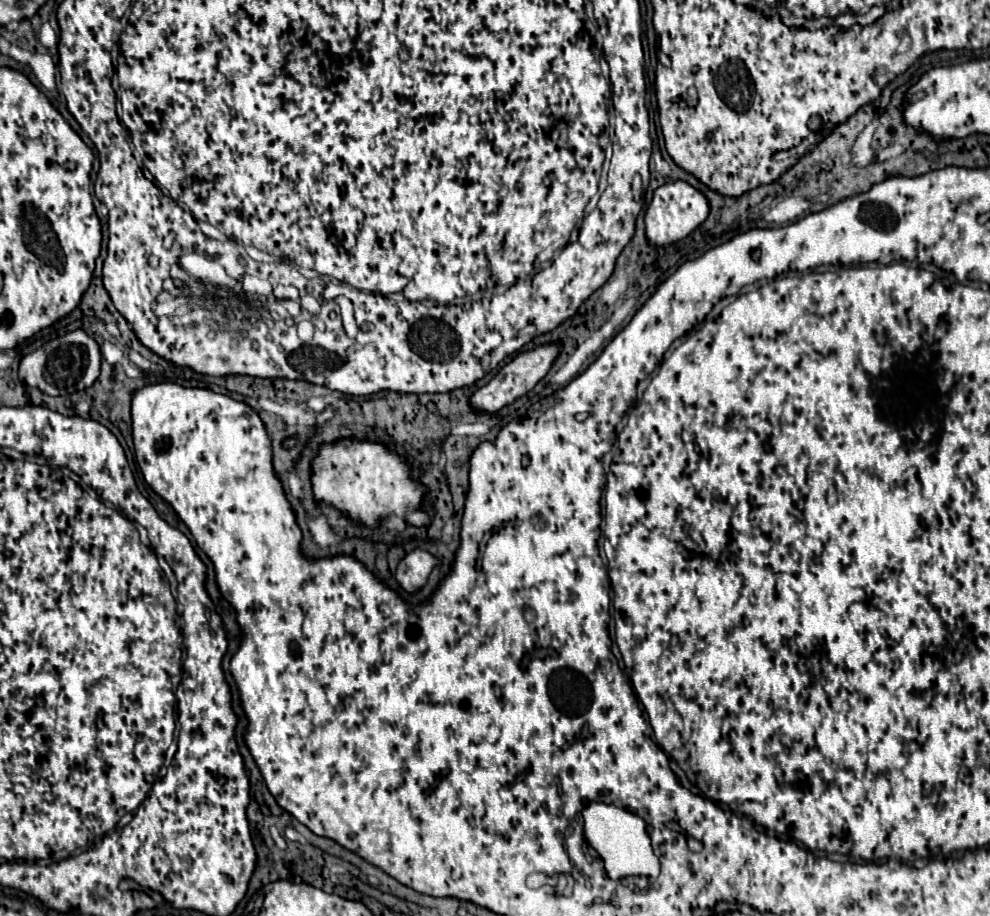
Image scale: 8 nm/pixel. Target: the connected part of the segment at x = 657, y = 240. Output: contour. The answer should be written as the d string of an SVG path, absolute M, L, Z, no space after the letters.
M666 182L654 192L650 206L646 208L646 238L650 246L666 246L686 238L692 230L696 230L708 216L708 200L692 188L688 182Z

